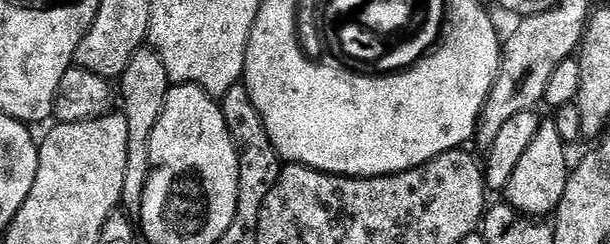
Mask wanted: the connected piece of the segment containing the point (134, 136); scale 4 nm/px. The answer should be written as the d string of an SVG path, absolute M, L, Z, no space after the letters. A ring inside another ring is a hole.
M149 46L139 48L132 58L132 62L128 62L128 66L120 78L121 84L122 105L120 105L120 111L128 122L128 166L124 170L124 190L120 208L131 221L138 222L142 218L144 190L150 177L152 130L156 130L156 122L160 122L166 95L170 93L172 85L168 78L168 70L164 70L164 62L160 62L158 55Z

